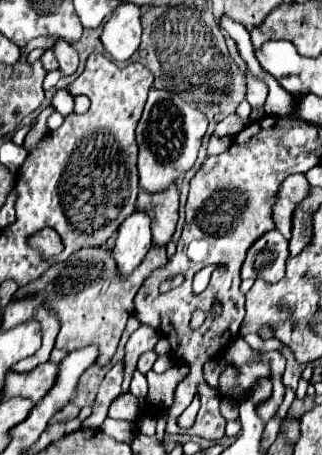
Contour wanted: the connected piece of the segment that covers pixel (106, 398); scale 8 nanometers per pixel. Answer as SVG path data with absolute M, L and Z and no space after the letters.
M123 361L113 365L113 369L105 375L101 389L99 389L99 395L97 395L97 401L93 405L93 413L87 421L83 421L83 427L93 427L93 429L101 427L101 423L107 417L109 405L113 403L115 397L121 395L121 381L123 381Z

